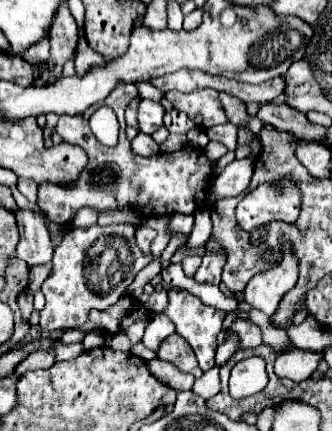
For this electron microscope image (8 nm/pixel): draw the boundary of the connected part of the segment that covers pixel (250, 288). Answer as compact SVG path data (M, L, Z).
M290 248L284 250L284 258L276 268L266 270L254 276L248 286L242 290L244 302L256 310L262 310L266 316L272 316L282 300L282 296L294 288L298 280L298 260L290 254Z

